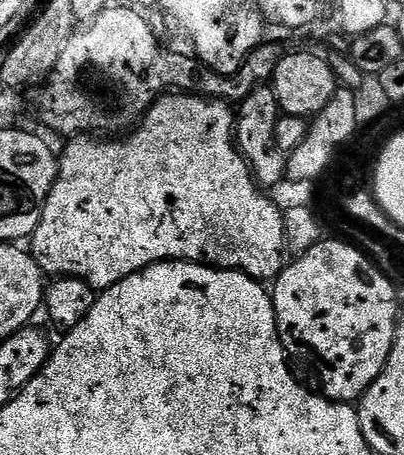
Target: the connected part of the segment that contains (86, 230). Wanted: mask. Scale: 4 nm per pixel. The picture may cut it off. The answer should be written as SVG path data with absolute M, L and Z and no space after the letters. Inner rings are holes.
M167 93L154 102L140 122L125 137L74 137L63 151L58 161L58 176L48 193L40 225L32 236L32 254L47 277L69 277L84 281L95 289L105 289L124 281L132 273L154 263L181 261L184 263L204 263L207 267L217 267L224 271L243 271L248 277L259 281L273 281L278 278L288 262L285 237L285 217L283 208L278 208L269 199L267 192L258 186L246 159L238 152L234 142L235 112L229 102L218 97L203 97L195 93Z

